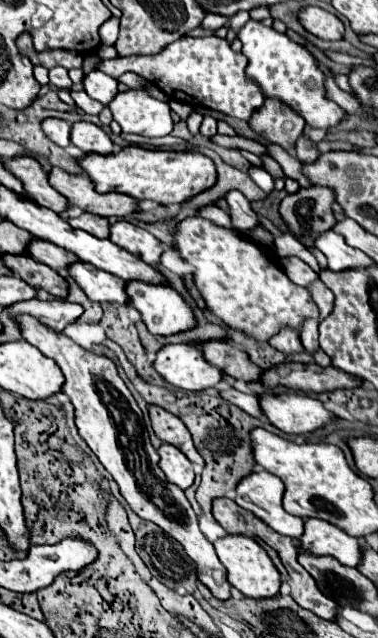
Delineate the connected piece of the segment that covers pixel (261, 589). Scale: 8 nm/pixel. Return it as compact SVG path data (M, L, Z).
M225 535L223 539L217 539L213 545L219 561L227 569L227 579L231 587L235 587L237 591L241 591L245 597L251 597L251 599L267 599L279 593L281 575L277 567L271 563L267 551L255 539L243 537L243 535Z

